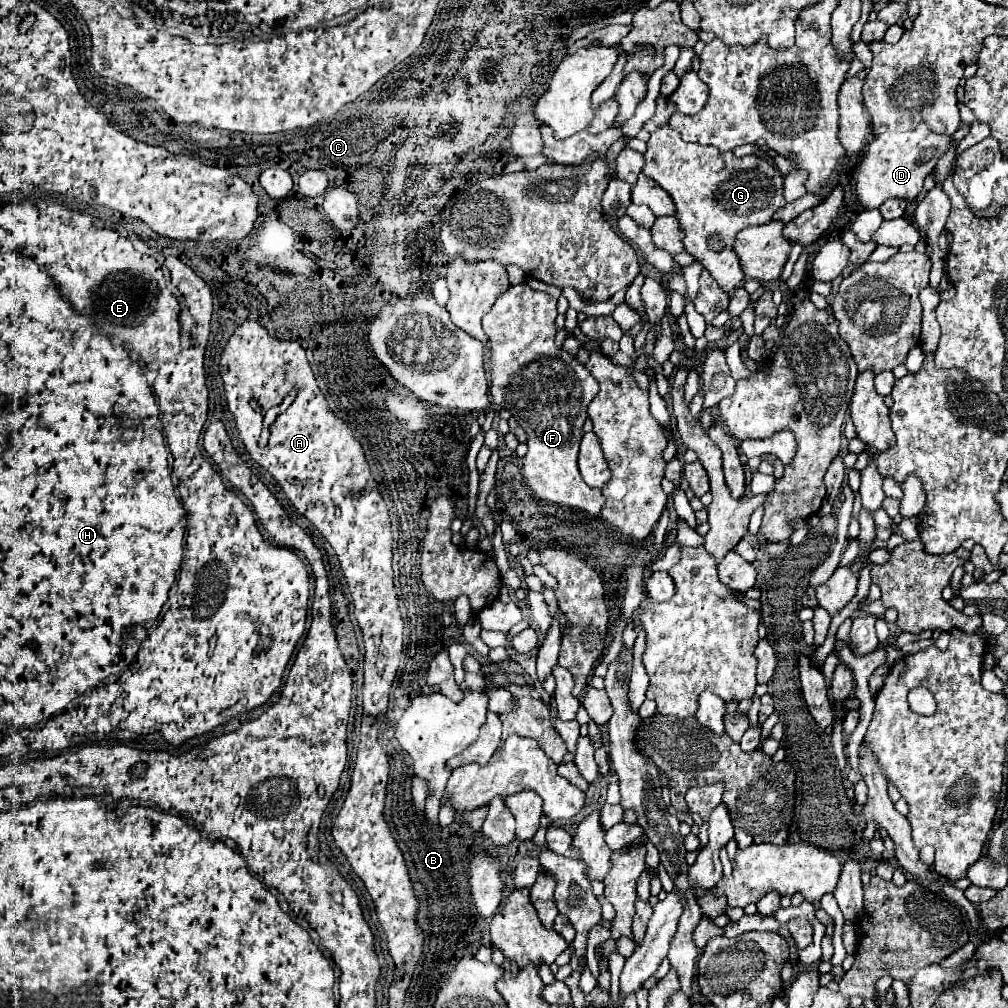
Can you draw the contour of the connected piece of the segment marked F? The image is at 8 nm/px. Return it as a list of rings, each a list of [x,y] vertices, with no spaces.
[[[527,282],[509,286],[509,290],[497,298],[483,318],[483,330],[489,338],[491,352],[489,392],[499,408],[511,408],[511,414],[529,436],[523,476],[535,495],[548,502],[557,502],[557,506],[573,506],[573,510],[585,510],[585,514],[599,514],[605,498],[601,490],[589,488],[579,478],[577,468],[587,406],[599,386],[579,360],[557,350],[555,318],[557,300],[547,292],[531,290]]]

